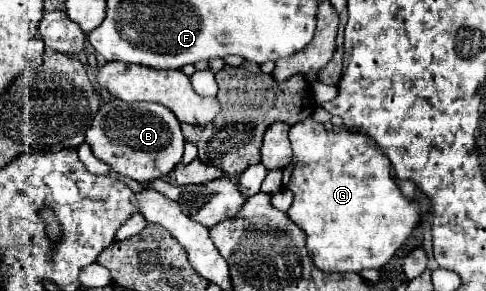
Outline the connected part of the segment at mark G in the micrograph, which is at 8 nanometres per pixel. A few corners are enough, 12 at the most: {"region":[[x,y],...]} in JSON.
{"region":[[293,124],[287,214],[325,272],[387,264],[419,224],[387,158]]}

